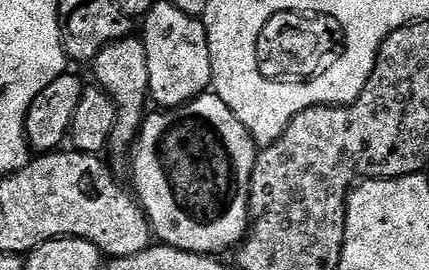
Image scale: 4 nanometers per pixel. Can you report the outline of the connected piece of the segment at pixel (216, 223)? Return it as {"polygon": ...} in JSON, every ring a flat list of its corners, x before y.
{"polygon":[[215,94,196,96,182,108,150,111,131,149,131,188,145,210,156,239,184,252,221,254,224,248,236,249,245,239,251,223,249,183,258,151,243,122,239,122,239,118,227,110,227,102]]}

